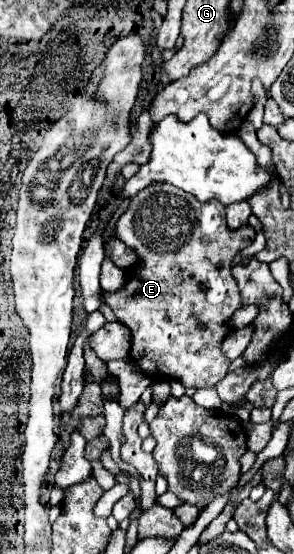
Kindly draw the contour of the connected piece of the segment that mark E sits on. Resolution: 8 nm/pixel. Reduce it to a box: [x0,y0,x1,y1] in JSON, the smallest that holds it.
[104,184,256,388]

